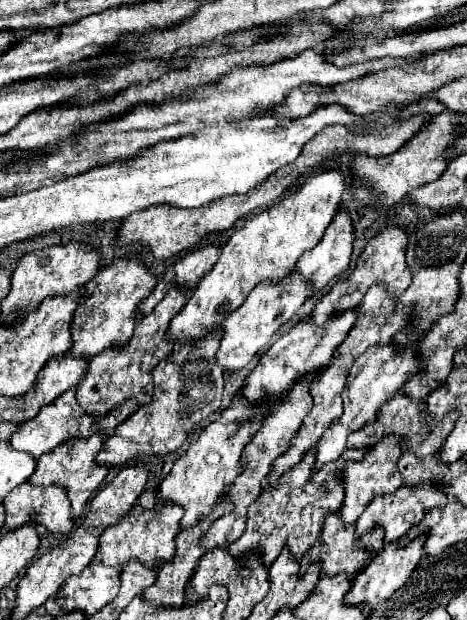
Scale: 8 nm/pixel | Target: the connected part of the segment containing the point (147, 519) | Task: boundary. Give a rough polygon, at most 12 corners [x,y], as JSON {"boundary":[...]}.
{"boundary":[[139,503],[101,533],[101,563],[137,557],[161,567],[175,555],[181,505]]}

